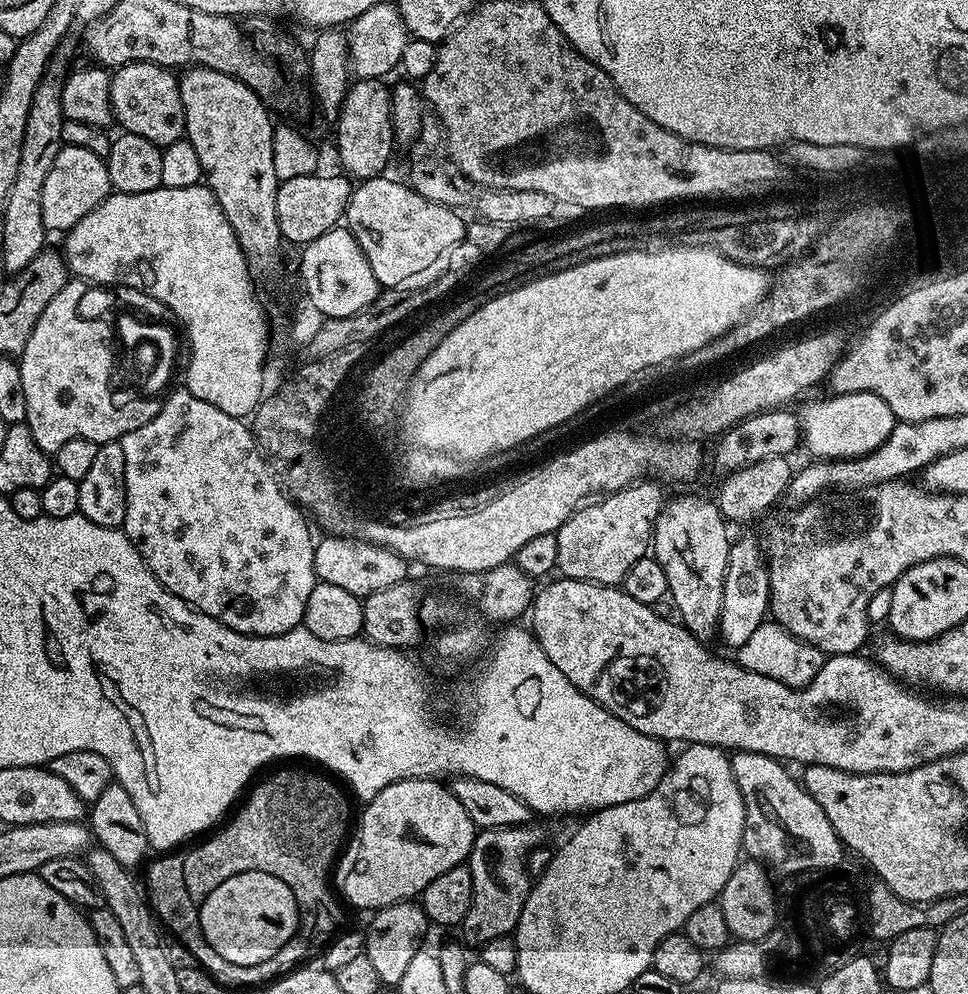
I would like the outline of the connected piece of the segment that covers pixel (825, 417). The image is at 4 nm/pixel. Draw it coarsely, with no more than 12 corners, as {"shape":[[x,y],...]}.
{"shape":[[869,392],[798,408],[820,462],[857,460],[890,438],[894,410]]}

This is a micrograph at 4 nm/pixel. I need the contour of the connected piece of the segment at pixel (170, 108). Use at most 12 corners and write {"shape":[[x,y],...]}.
{"shape":[[111,73],[115,123],[161,146],[184,136],[177,73]]}

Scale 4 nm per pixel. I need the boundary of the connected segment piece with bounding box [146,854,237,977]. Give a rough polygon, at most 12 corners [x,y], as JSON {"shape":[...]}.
{"shape":[[184,856],[147,865],[156,919],[205,972],[235,973],[202,934]]}

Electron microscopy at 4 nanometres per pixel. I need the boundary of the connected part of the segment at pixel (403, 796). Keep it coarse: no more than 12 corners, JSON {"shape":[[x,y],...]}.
{"shape":[[436,778],[363,805],[334,884],[367,910],[467,861],[477,826]]}

